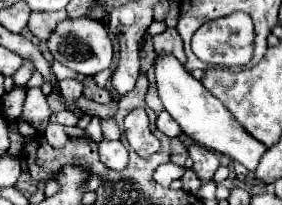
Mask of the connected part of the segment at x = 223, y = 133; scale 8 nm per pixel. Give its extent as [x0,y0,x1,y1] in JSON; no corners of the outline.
[154,52,266,172]

